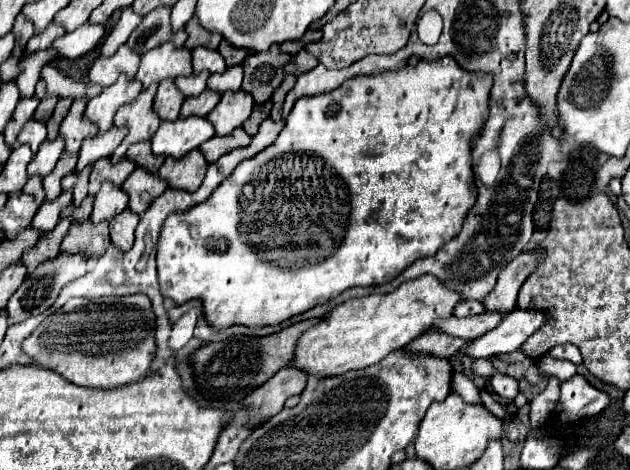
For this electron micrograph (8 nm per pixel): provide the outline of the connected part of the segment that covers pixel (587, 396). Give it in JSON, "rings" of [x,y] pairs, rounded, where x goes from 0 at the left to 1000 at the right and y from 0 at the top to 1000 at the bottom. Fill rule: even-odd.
{"rings":[[[913,796],[910,804],[890,813],[890,843],[881,868],[887,894],[919,894],[922,885],[944,885],[960,872],[970,843],[932,813],[929,800]]]}

